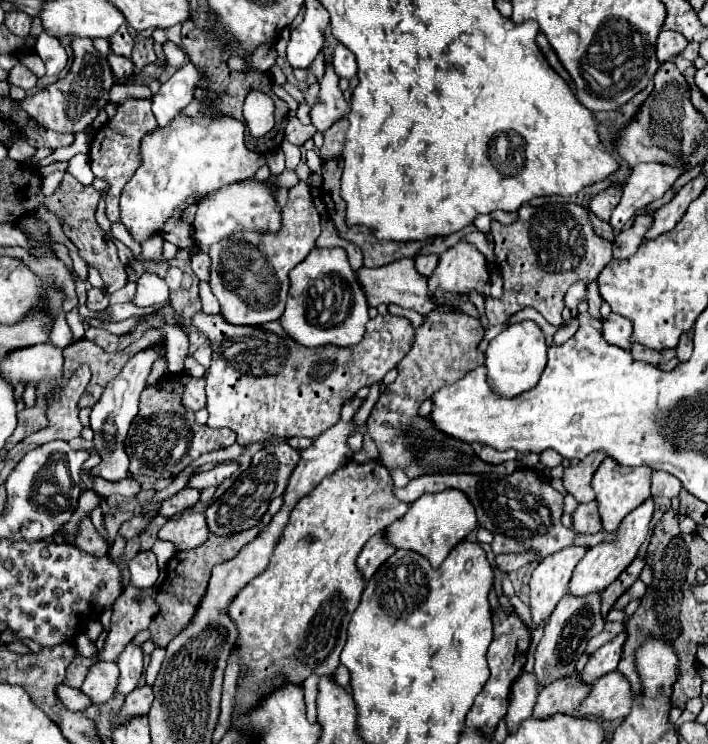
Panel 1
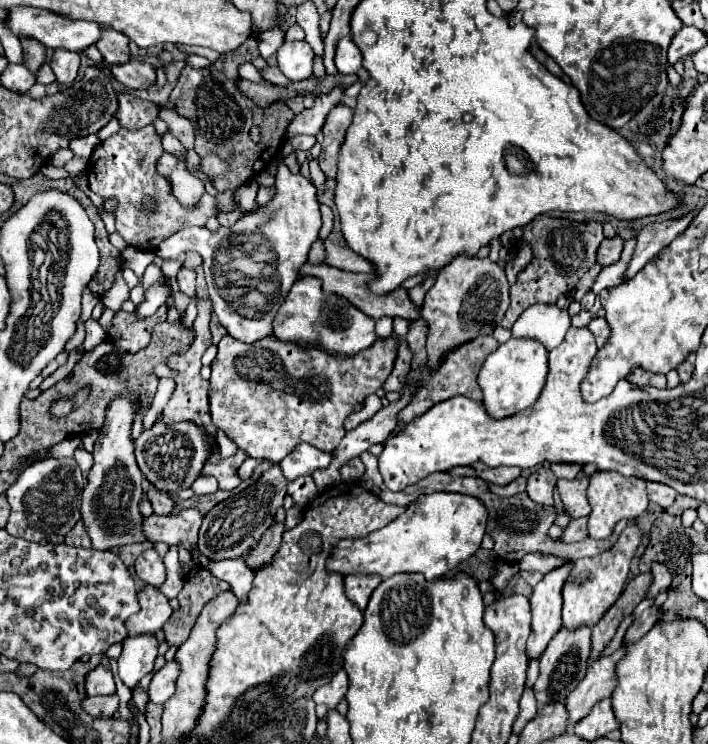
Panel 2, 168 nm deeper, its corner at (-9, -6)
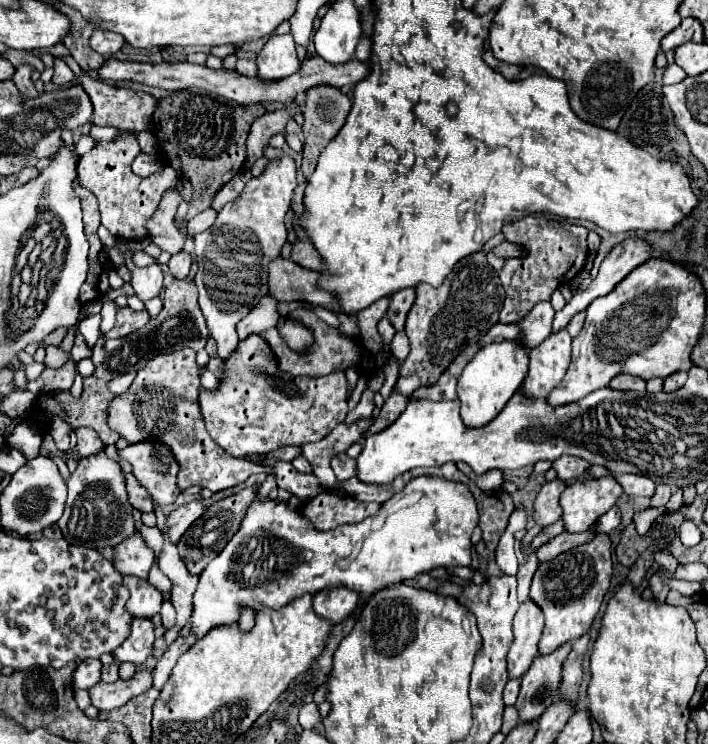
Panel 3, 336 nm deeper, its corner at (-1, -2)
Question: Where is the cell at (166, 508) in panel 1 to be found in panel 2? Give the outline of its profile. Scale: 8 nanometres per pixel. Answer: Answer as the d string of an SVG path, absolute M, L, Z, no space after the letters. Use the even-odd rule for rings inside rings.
M154 486L146 492L146 500L152 504L152 508L154 508L156 514L172 514L172 510L174 510L172 498L166 492L156 490Z

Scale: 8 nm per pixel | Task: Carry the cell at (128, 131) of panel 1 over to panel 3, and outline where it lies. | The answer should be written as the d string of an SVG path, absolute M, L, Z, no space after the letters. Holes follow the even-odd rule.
M120 132L120 136L112 142L98 142L90 152L82 154L80 160L78 160L78 180L80 180L80 186L88 192L92 192L96 198L98 198L98 204L100 204L100 214L102 214L102 224L110 230L112 236L120 238L120 240L128 240L128 242L142 242L144 238L148 238L148 220L152 220L162 196L170 190L170 188L176 188L180 177L171 166L164 166L156 173L142 178L142 176L136 176L132 172L132 162L134 158L140 154L140 146L138 146L138 140L136 140L136 134L134 132Z

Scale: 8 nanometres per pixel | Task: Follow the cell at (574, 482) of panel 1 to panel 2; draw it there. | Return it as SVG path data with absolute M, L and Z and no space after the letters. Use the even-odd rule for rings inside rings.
M588 476L574 478L574 480L558 480L556 484L564 510L570 518L580 518L590 512L590 504L586 500L586 488L588 488Z

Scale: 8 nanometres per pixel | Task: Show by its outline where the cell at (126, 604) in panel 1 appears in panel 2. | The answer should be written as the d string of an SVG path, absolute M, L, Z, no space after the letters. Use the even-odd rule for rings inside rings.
M144 586L138 592L138 602L140 602L140 612L130 616L126 622L126 628L132 636L134 634L154 634L172 616L168 598L154 586Z

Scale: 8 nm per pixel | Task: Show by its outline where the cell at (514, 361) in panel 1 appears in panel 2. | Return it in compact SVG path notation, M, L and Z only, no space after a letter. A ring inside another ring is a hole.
M510 338L508 342L500 344L496 352L492 352L484 366L480 368L478 382L482 390L482 402L492 418L508 418L520 410L526 410L536 402L540 396L548 374L548 350L534 340L528 338Z

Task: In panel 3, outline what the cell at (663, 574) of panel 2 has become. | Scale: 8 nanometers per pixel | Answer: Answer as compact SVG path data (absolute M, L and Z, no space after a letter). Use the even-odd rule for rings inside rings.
M655 552L654 558L656 563L671 572L674 572L679 565L678 561L672 555L664 552Z

